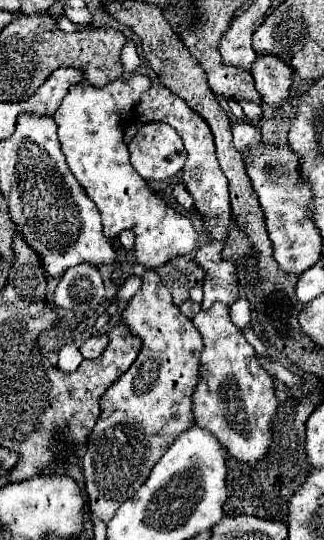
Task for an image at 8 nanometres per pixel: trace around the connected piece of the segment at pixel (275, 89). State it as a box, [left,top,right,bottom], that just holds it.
[252,55,292,107]

